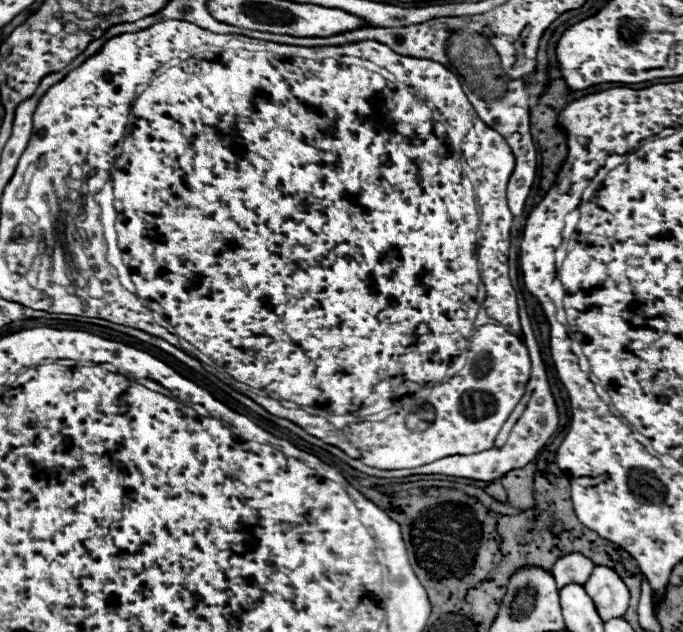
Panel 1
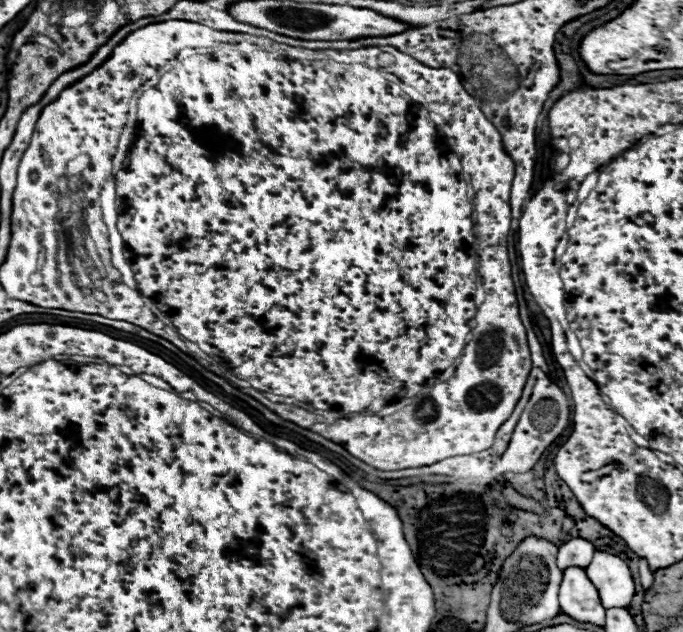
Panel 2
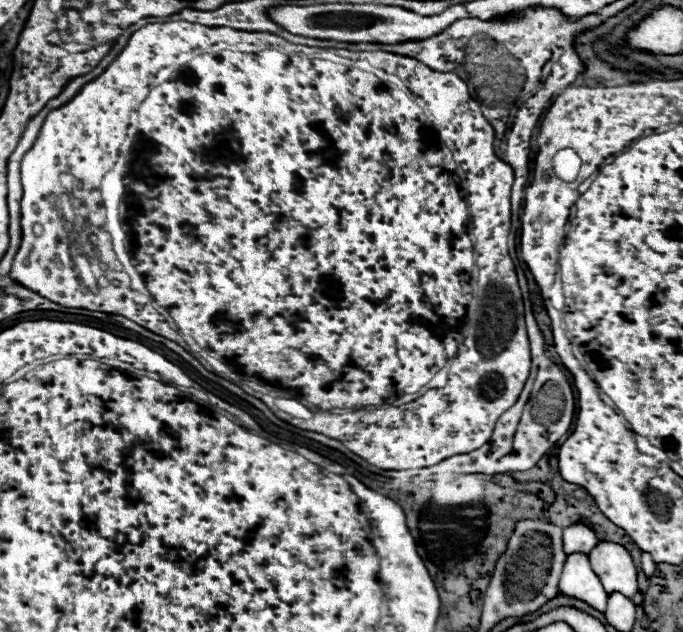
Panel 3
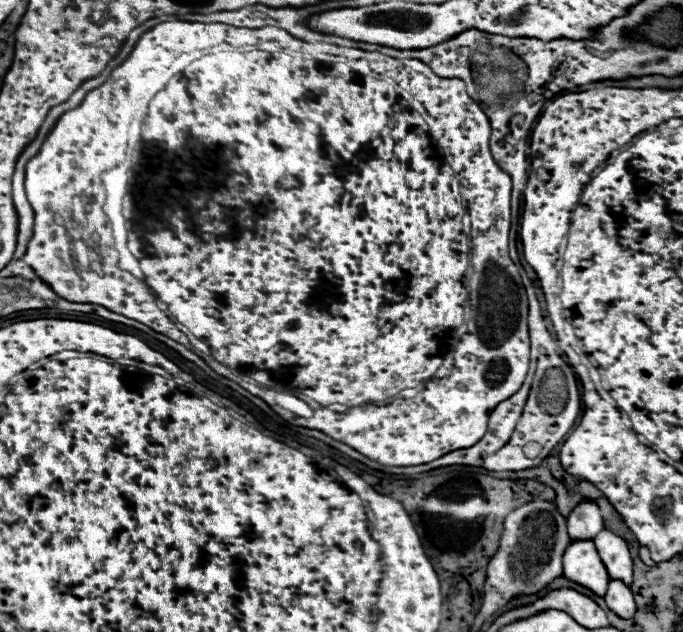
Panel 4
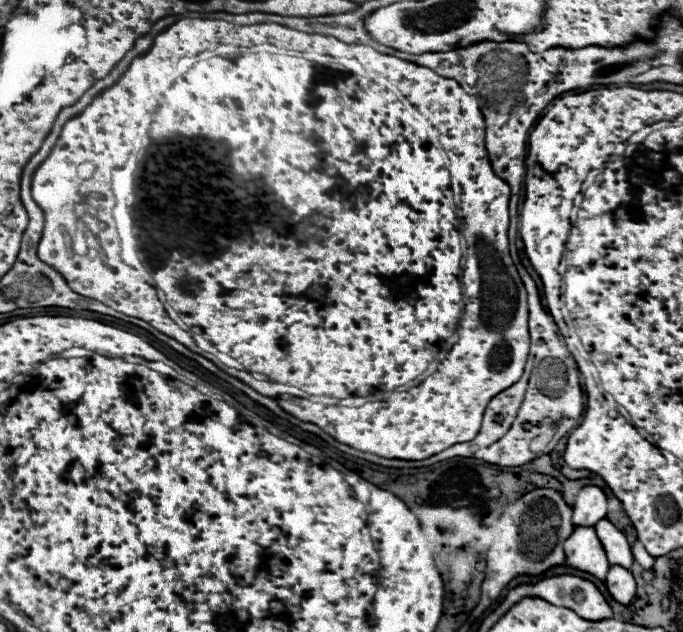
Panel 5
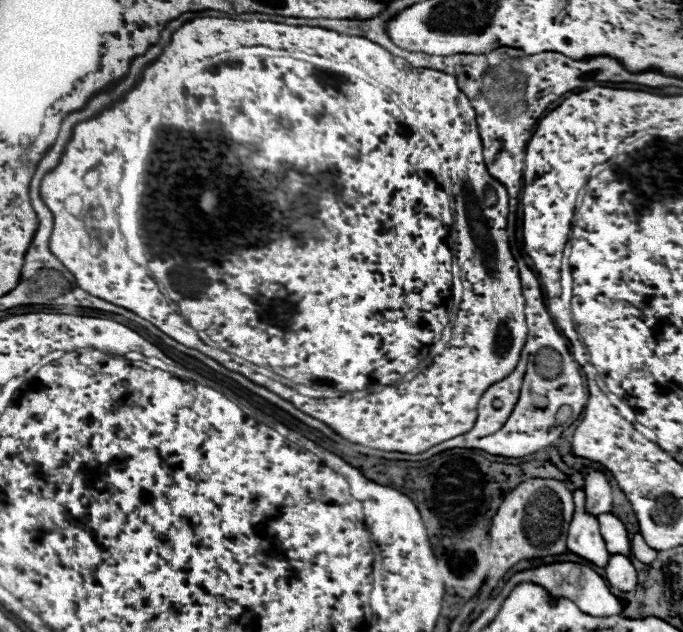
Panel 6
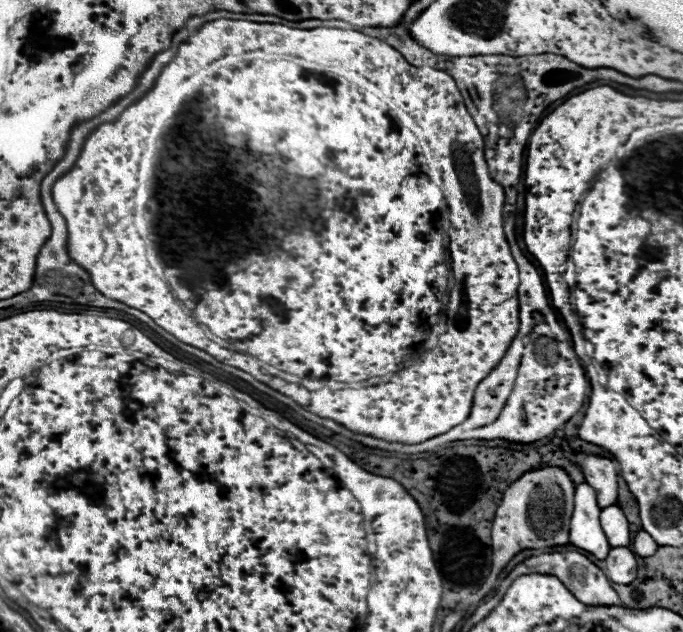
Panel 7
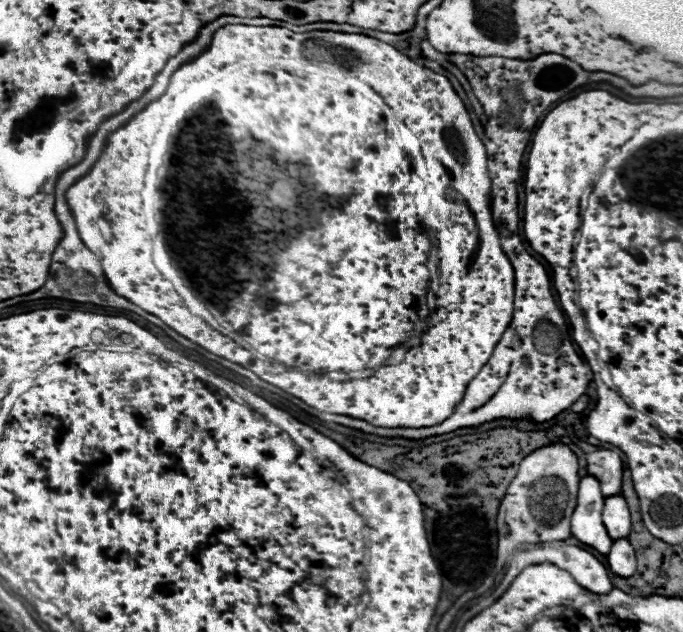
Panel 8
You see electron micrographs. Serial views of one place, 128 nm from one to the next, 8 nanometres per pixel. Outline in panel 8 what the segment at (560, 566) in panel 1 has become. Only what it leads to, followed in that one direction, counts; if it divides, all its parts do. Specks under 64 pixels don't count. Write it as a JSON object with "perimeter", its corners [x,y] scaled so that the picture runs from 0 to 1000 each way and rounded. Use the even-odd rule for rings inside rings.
{"perimeter":[[[873,712],[858,722],[861,728],[861,750],[873,753],[881,766],[881,782],[896,785],[908,778],[911,769],[911,725],[905,715],[896,712]]]}

